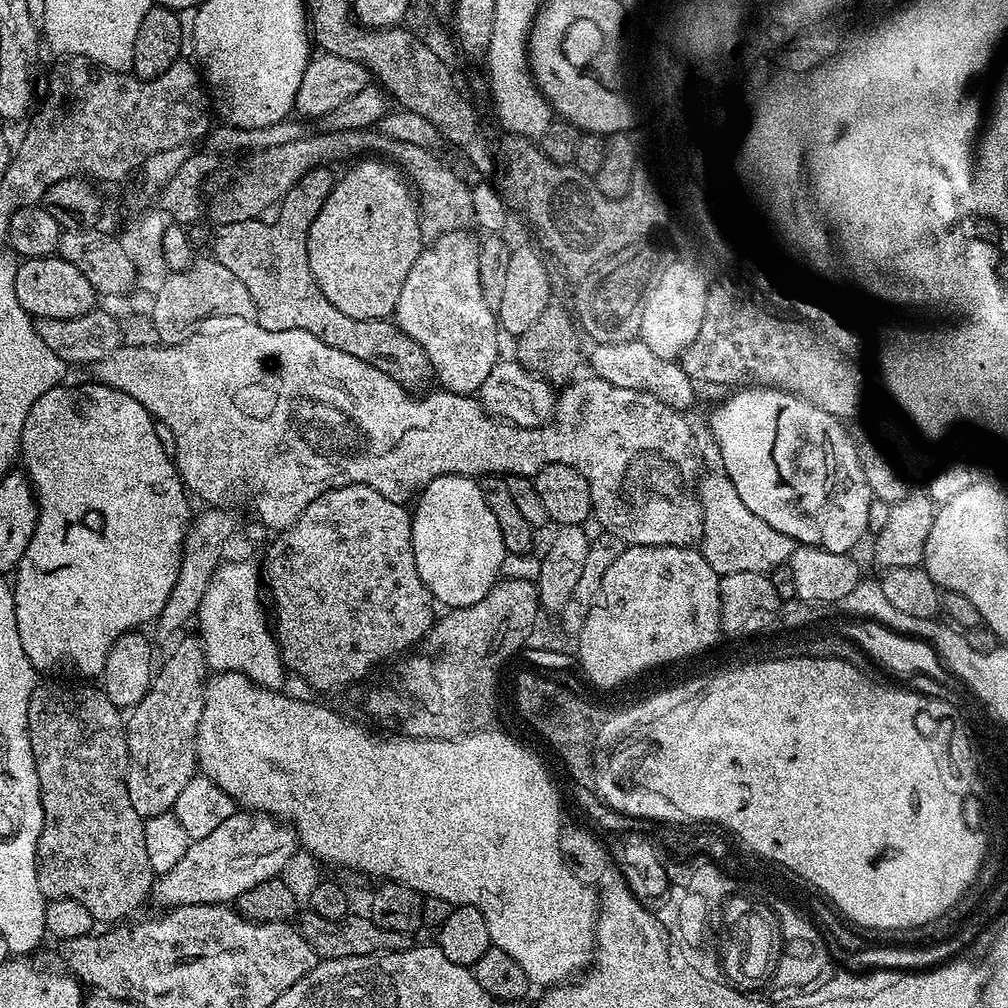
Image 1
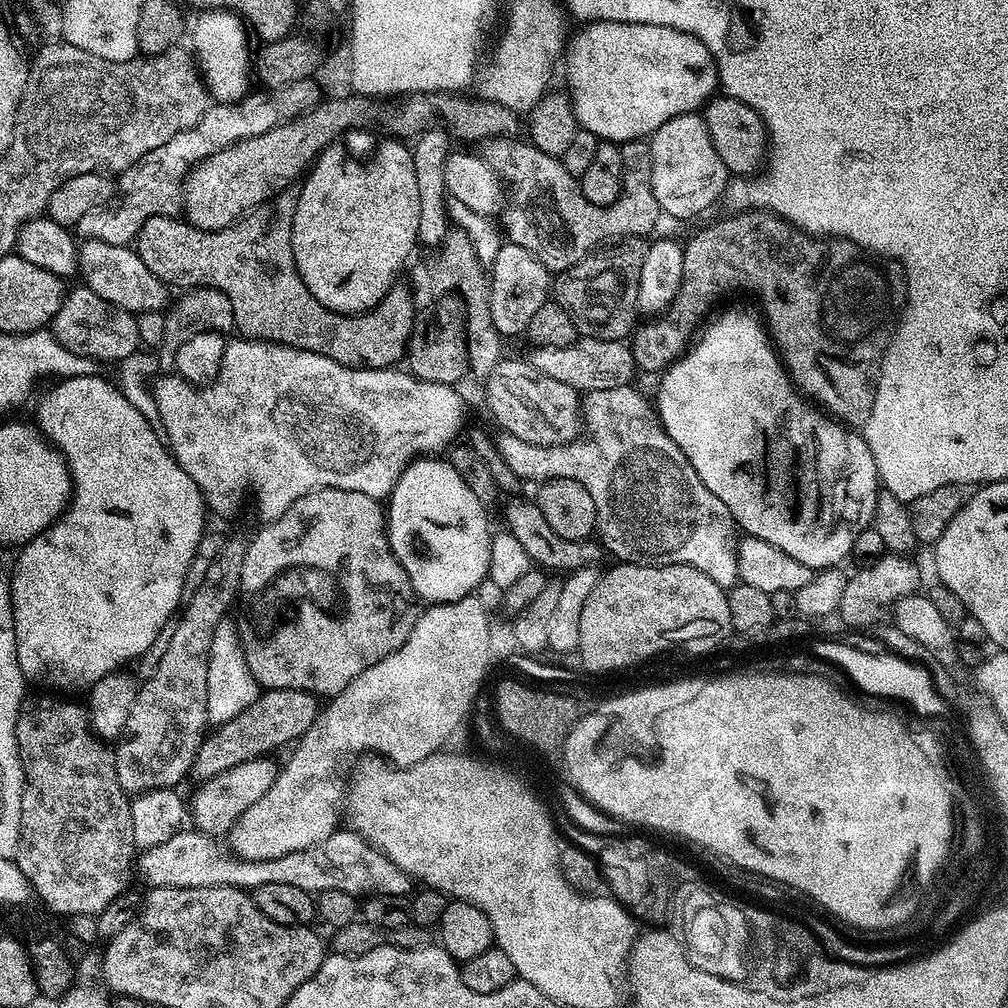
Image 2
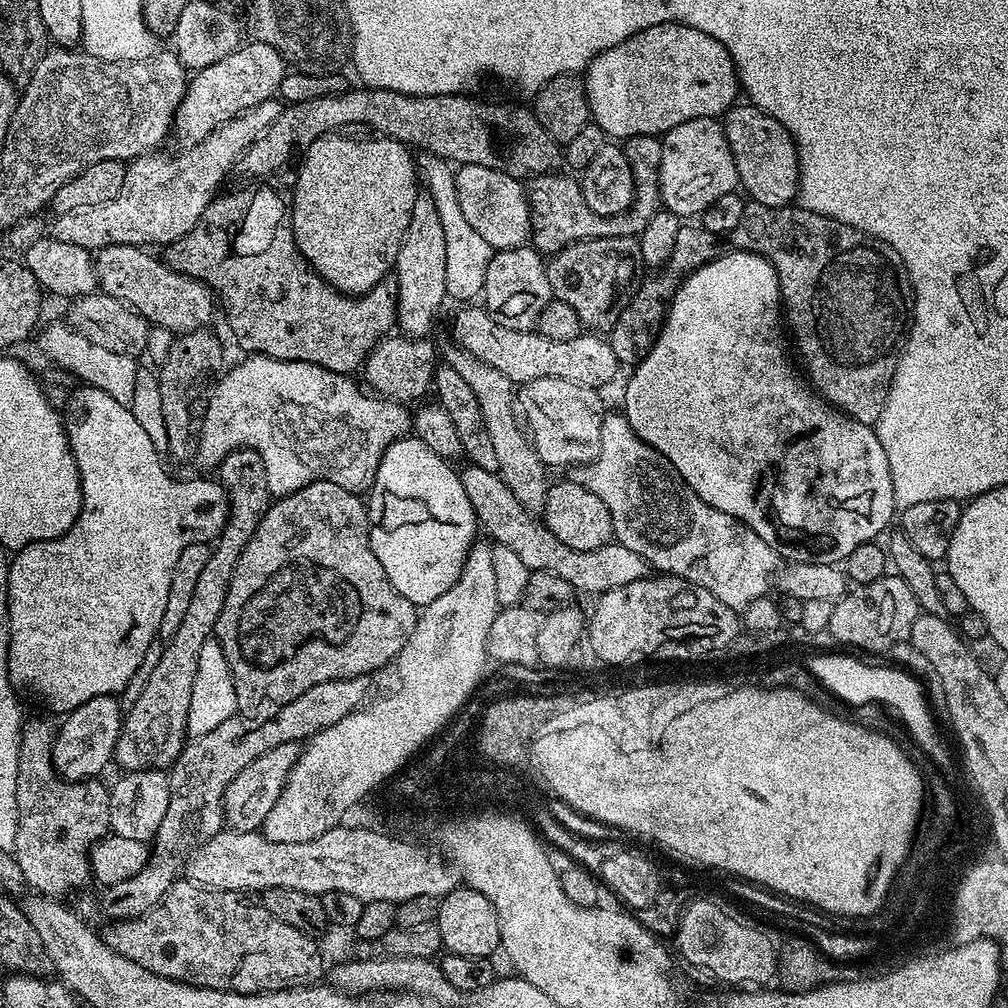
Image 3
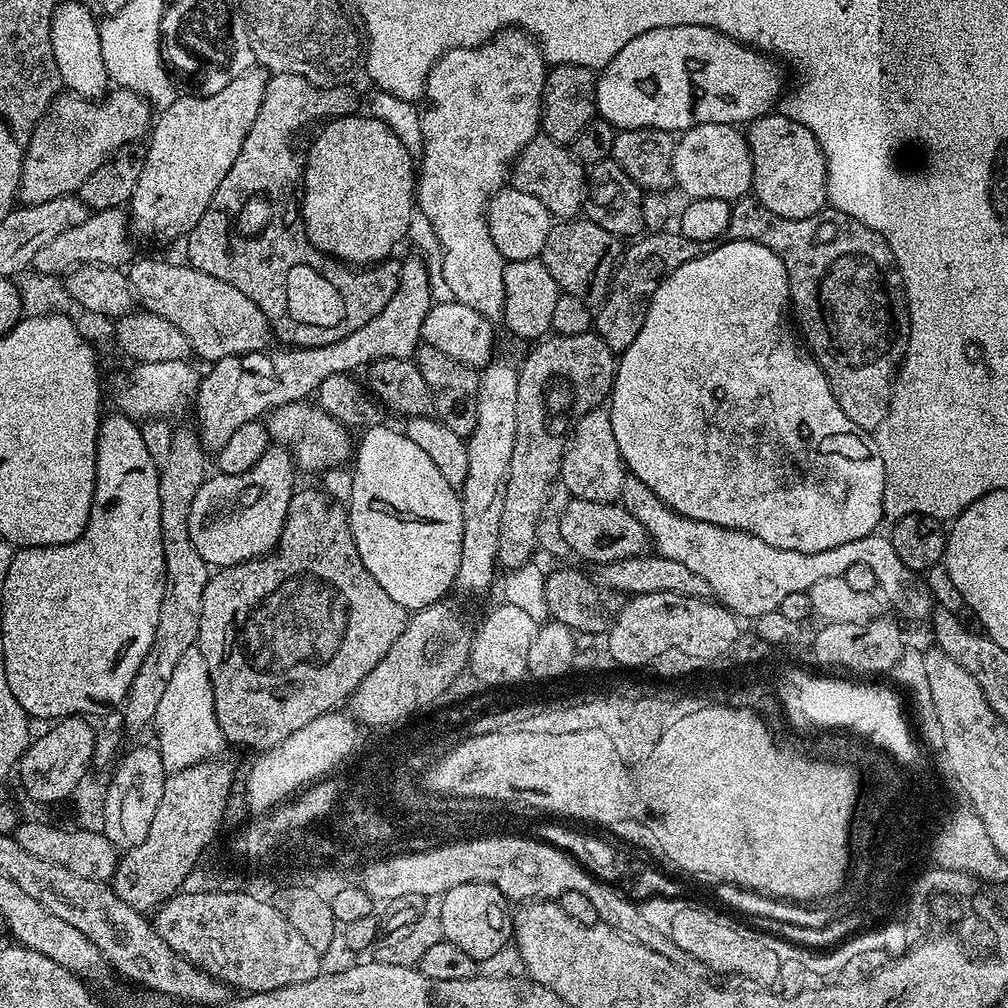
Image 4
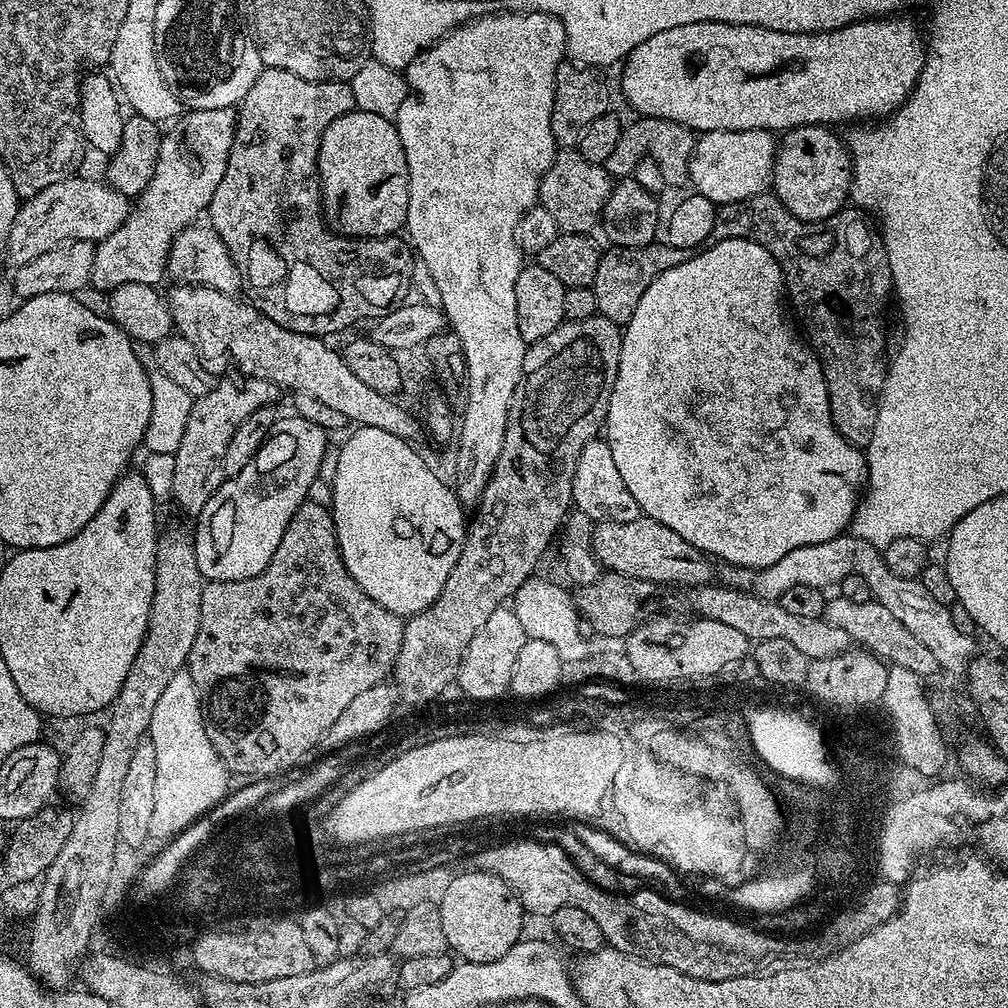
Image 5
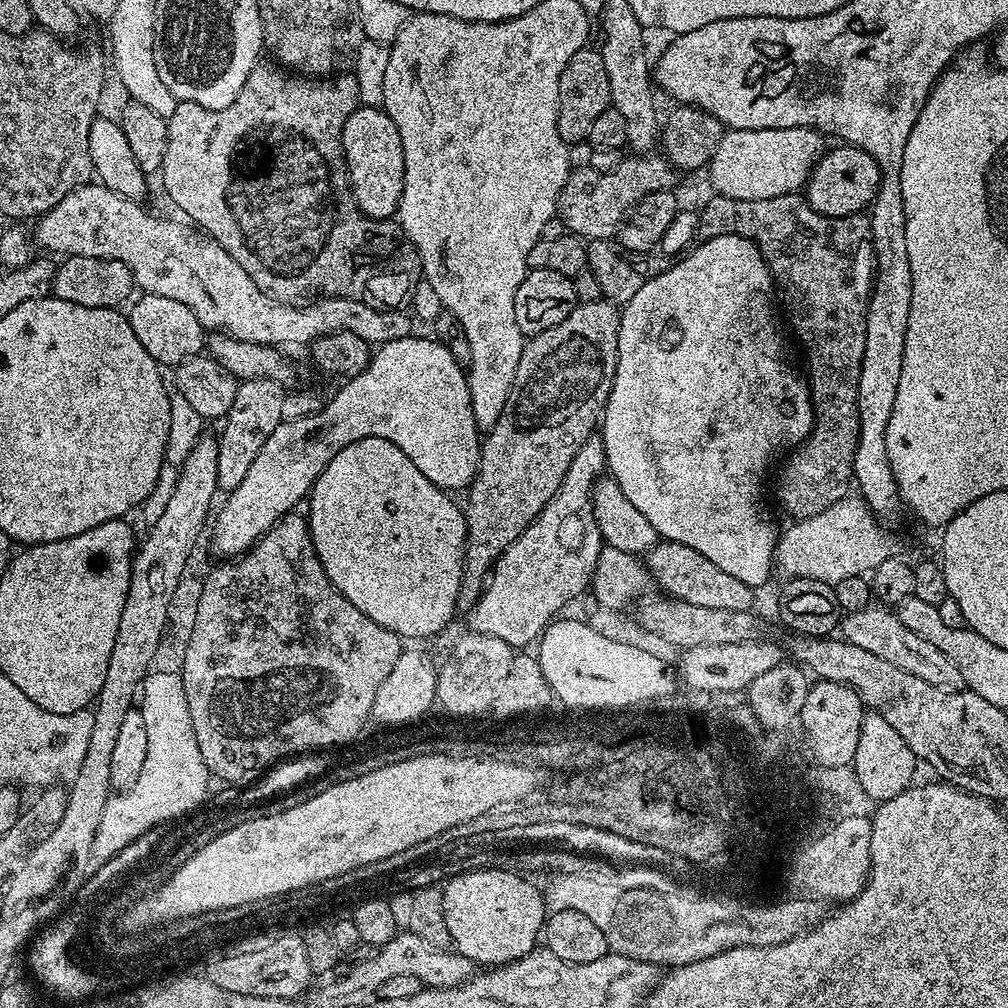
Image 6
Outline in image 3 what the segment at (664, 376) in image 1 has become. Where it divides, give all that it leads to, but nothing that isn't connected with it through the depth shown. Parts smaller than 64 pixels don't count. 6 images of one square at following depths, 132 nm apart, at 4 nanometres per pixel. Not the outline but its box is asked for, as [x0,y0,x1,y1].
[452,306,618,390]

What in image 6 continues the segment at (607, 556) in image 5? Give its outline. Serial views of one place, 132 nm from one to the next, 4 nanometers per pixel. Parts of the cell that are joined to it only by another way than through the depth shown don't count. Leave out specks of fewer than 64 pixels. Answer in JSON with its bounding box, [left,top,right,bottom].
[646,539,753,610]

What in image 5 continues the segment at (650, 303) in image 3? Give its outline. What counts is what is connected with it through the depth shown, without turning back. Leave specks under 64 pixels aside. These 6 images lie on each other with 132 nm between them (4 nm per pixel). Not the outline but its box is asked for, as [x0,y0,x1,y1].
[590,242,689,324]

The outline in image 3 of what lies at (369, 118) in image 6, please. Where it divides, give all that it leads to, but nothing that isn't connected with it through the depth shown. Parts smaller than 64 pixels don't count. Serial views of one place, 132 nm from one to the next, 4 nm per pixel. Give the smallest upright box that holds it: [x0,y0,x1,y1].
[290,132,418,296]

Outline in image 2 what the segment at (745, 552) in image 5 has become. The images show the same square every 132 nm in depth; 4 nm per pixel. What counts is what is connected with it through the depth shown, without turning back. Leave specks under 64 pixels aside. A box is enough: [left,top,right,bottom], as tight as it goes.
[654,312,876,570]

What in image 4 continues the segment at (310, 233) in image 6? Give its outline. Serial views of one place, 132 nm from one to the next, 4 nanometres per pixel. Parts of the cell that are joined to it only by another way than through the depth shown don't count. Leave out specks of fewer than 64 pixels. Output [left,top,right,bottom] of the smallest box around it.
[186,72,400,349]

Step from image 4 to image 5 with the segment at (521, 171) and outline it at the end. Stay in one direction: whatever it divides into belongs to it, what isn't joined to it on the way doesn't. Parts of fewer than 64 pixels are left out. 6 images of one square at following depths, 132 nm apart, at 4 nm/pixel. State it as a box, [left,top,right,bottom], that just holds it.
[538,150,613,234]

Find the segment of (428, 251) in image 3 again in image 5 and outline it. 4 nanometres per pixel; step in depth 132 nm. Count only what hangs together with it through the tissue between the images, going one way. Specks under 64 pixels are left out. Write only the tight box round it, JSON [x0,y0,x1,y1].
[171,372,280,514]

